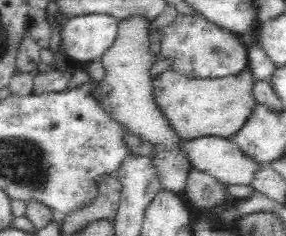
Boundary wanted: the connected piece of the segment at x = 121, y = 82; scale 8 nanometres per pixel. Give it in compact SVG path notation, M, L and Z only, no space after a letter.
M132 17L126 21L119 21L118 35L116 41L106 50L100 58L107 76L98 81L96 96L110 112L112 118L128 126L130 132L156 146L154 153L154 166L158 170L158 177L163 189L181 193L186 185L187 175L192 165L188 163L187 157L179 150L179 137L174 133L166 118L156 105L152 75L152 66L159 61L160 55L150 53L150 32L148 24L150 20L143 17Z

